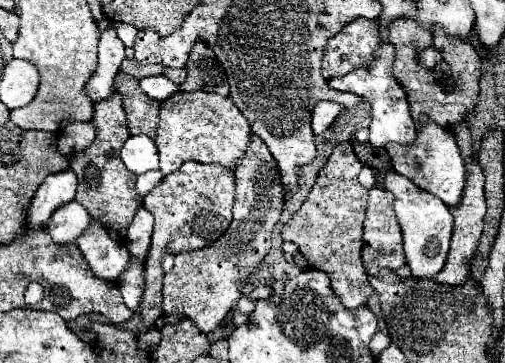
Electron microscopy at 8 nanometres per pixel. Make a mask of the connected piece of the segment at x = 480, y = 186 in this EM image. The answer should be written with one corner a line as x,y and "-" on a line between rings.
466,124
462,126
454,126
452,128
456,142
464,154
464,160
468,162
468,186
464,188
464,202
460,202
460,206
452,208
452,216
454,216
454,232
452,232
452,242
450,242
450,252
448,252
448,260
446,266
438,272
438,276
434,278
438,284
448,284
448,286
462,286
468,276
470,276
470,262
476,254
476,248
480,244
480,237
484,226
484,217
486,215
486,200
484,193
484,176
482,170
478,166
478,162
472,158
472,138
470,138
470,130

